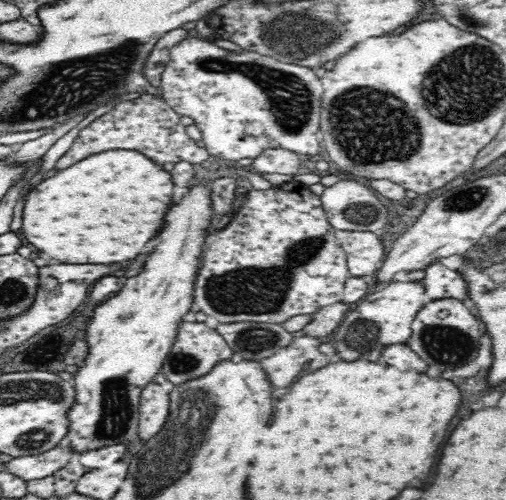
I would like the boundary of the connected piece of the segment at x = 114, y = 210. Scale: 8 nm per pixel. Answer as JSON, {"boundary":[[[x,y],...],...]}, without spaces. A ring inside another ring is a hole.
{"boundary":[[[111,149],[91,155],[45,179],[35,191],[29,193],[23,209],[23,237],[27,235],[29,243],[59,263],[109,265],[131,261],[163,225],[165,211],[173,201],[173,183],[167,171],[157,167],[151,159],[138,151]]]}

